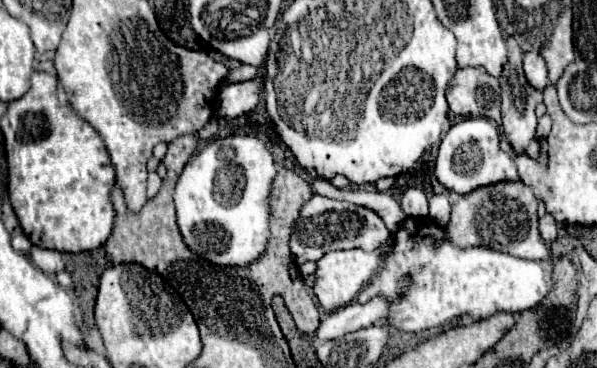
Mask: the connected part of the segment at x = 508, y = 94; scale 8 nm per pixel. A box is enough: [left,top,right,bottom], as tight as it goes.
[499,38,543,156]

